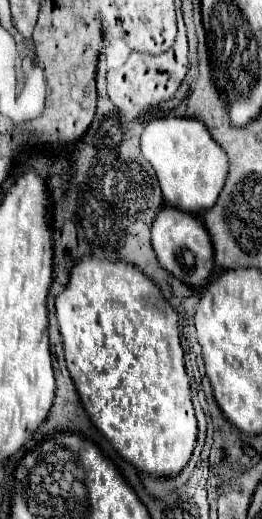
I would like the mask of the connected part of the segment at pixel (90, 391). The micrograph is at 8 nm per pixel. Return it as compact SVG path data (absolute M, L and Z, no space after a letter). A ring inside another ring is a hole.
M83 257L71 269L71 279L57 297L55 307L67 369L93 425L139 471L155 477L177 475L191 459L197 441L197 419L191 405L189 377L183 367L177 313L165 301L159 287L139 269L123 261L111 263Z

